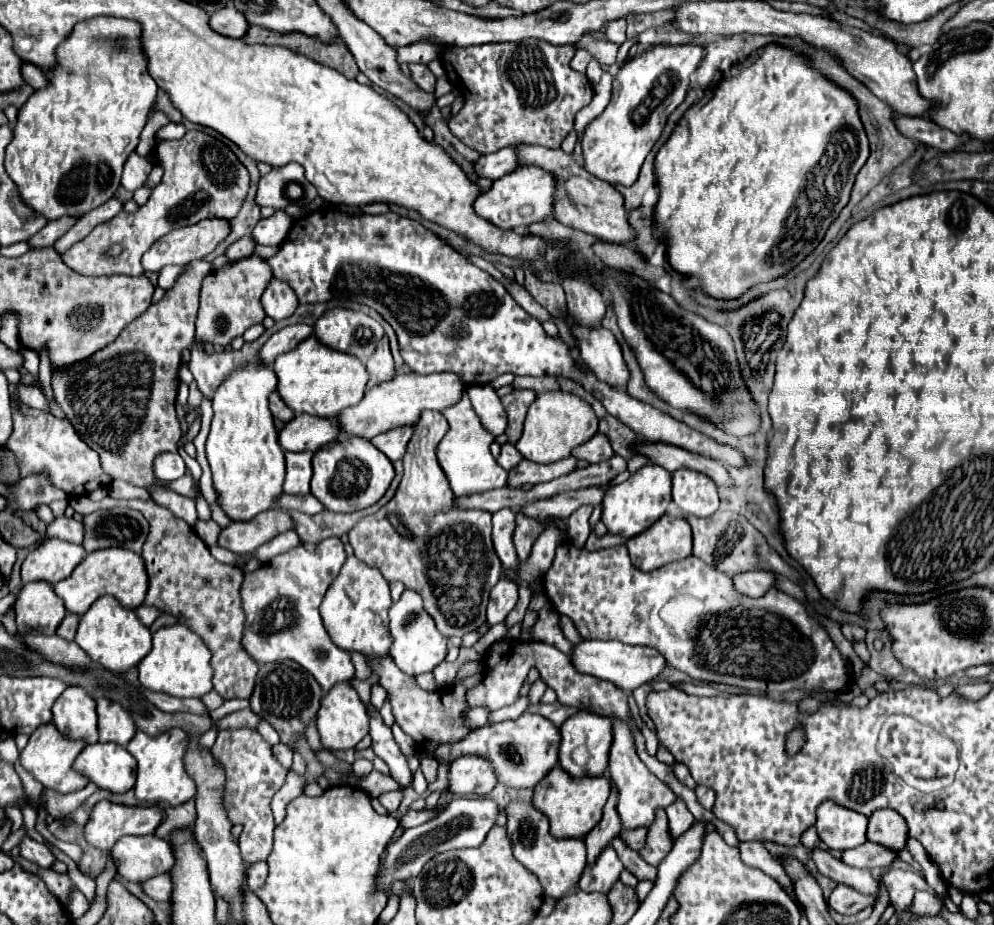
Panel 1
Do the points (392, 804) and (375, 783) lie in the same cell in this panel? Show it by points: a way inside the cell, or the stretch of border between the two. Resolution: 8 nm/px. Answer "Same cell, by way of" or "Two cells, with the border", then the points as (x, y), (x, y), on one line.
Two cells, with the border (378, 797), (380, 796), (380, 794), (386, 792), (391, 792), (394, 790), (401, 791)

